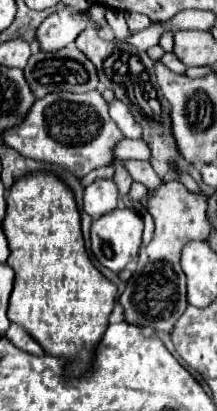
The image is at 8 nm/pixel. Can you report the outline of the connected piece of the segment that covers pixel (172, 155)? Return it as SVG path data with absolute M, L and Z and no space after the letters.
M88 27L84 33L78 35L76 47L88 55L88 59L94 63L100 83L114 91L116 99L128 105L132 117L142 127L142 139L150 147L150 165L154 167L156 175L162 183L174 179L174 169L180 159L180 151L176 151L176 141L172 139L172 127L170 127L170 107L164 99L154 73L154 61L148 57L148 53L138 51L132 45L124 45L124 49L112 41L104 41L96 29Z

